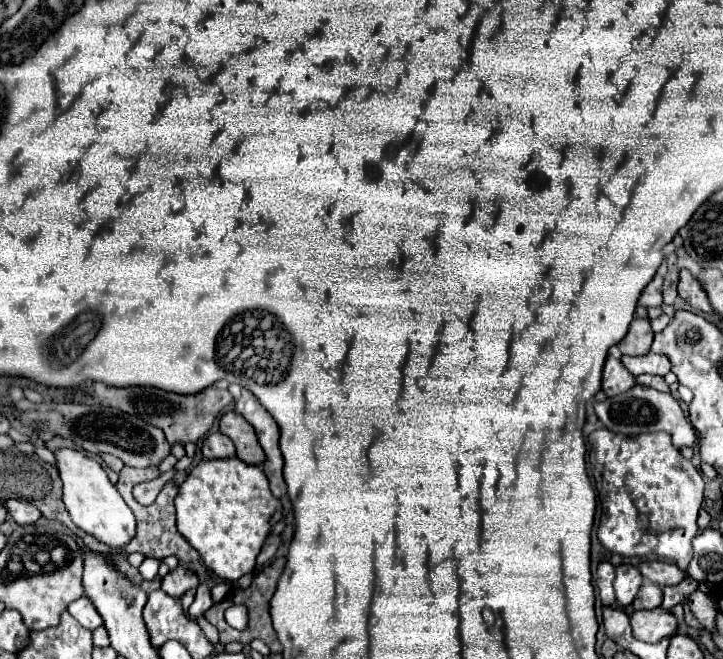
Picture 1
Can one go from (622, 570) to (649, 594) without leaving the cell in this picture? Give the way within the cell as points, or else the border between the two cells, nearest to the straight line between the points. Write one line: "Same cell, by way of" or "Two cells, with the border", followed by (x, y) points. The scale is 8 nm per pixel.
Two cells, with the border (631, 609), (633, 601), (645, 579)

